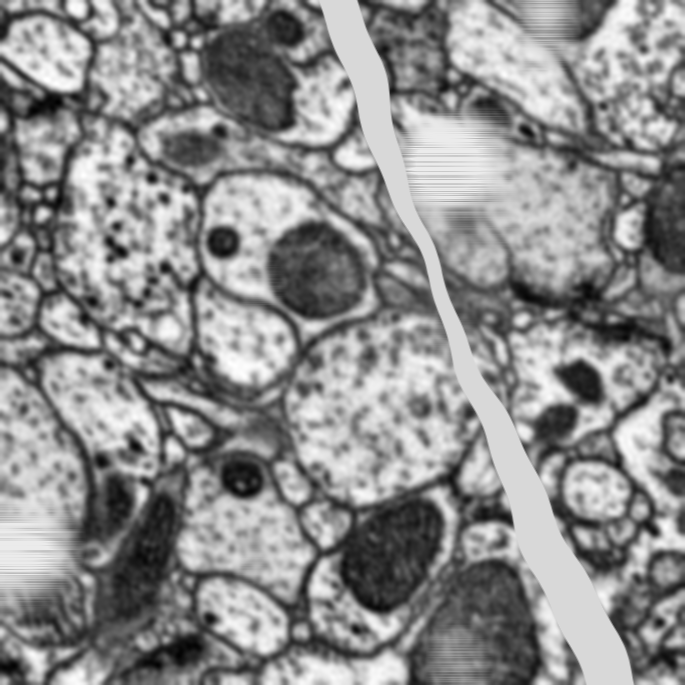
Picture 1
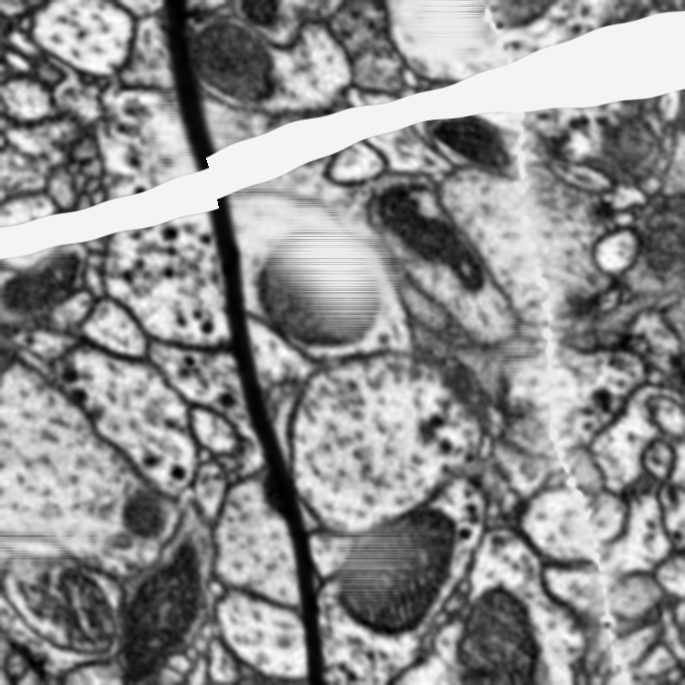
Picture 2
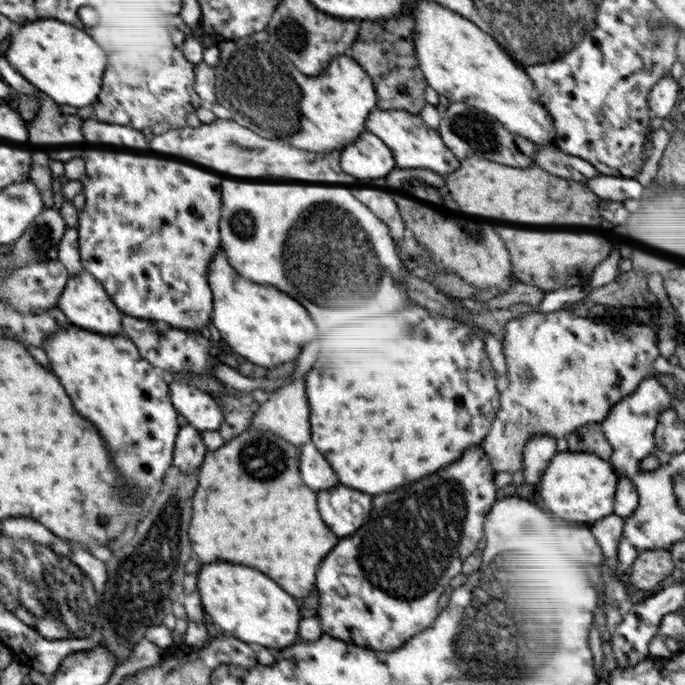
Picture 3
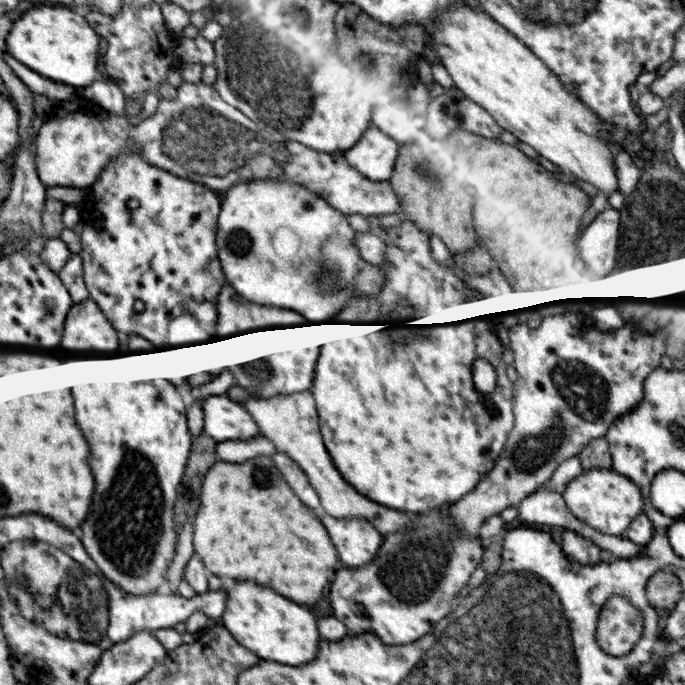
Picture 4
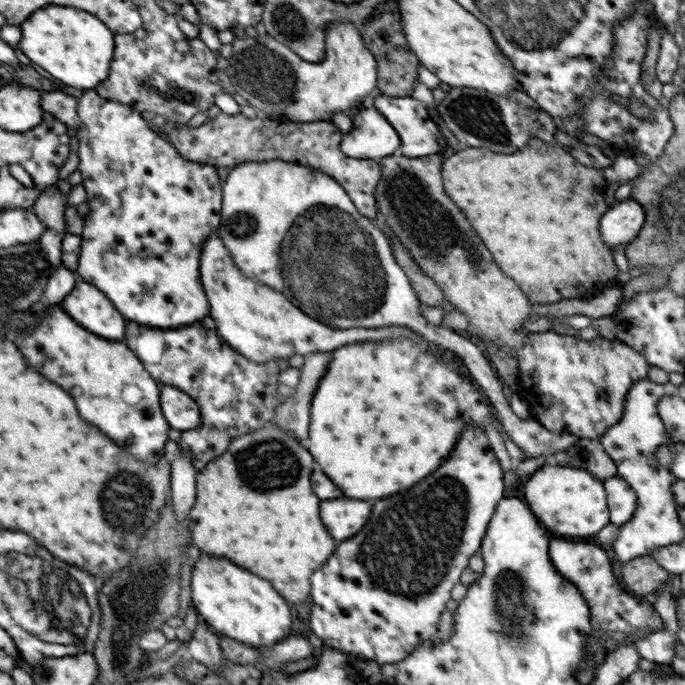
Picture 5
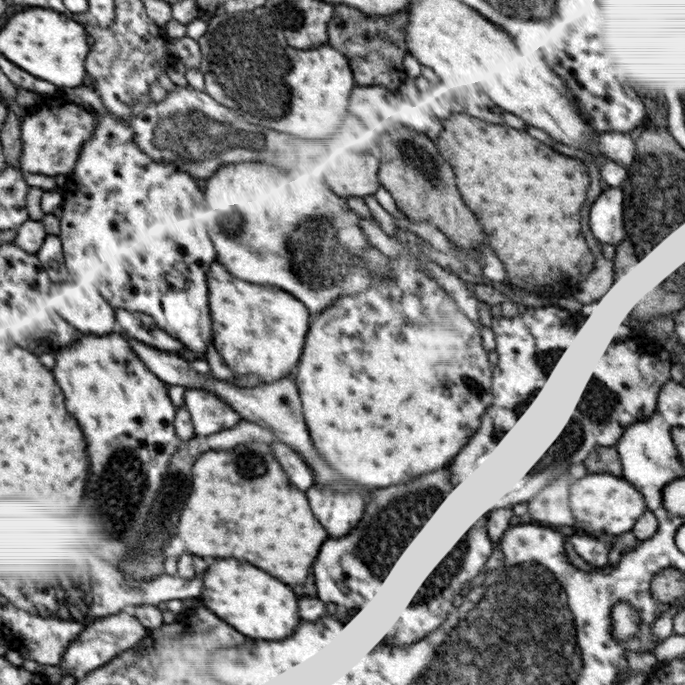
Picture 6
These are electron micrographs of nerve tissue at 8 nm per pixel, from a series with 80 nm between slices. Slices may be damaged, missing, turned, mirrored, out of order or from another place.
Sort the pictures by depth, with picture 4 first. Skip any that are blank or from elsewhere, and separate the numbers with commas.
4, 6, 1, 3, 2, 5

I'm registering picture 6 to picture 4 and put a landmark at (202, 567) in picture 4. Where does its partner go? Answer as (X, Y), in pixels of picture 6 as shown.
(187, 549)

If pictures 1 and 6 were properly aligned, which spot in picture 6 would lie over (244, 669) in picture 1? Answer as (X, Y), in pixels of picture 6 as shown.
(244, 650)

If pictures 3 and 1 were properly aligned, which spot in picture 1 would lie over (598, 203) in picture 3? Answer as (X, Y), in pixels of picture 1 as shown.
(618, 178)

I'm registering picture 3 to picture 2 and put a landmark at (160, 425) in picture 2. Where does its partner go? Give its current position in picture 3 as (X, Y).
(138, 399)

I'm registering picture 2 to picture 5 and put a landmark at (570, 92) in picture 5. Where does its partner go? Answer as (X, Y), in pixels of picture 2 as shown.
(568, 117)

